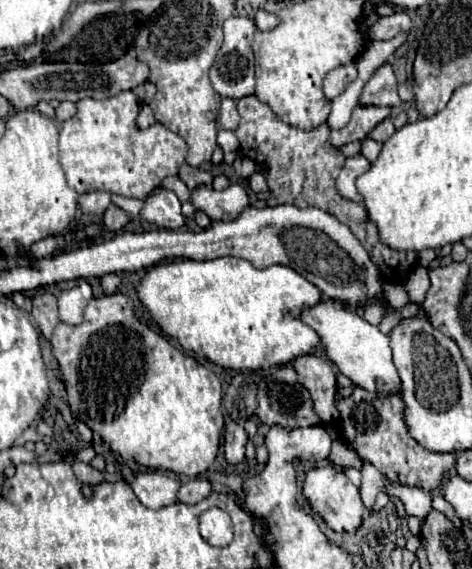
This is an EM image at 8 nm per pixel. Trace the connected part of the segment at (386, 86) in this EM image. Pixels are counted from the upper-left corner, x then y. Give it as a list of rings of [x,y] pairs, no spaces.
[[[380,66],[376,74],[366,82],[360,104],[364,106],[388,106],[388,108],[398,108],[402,104],[398,96],[398,82],[392,72],[392,66]]]

